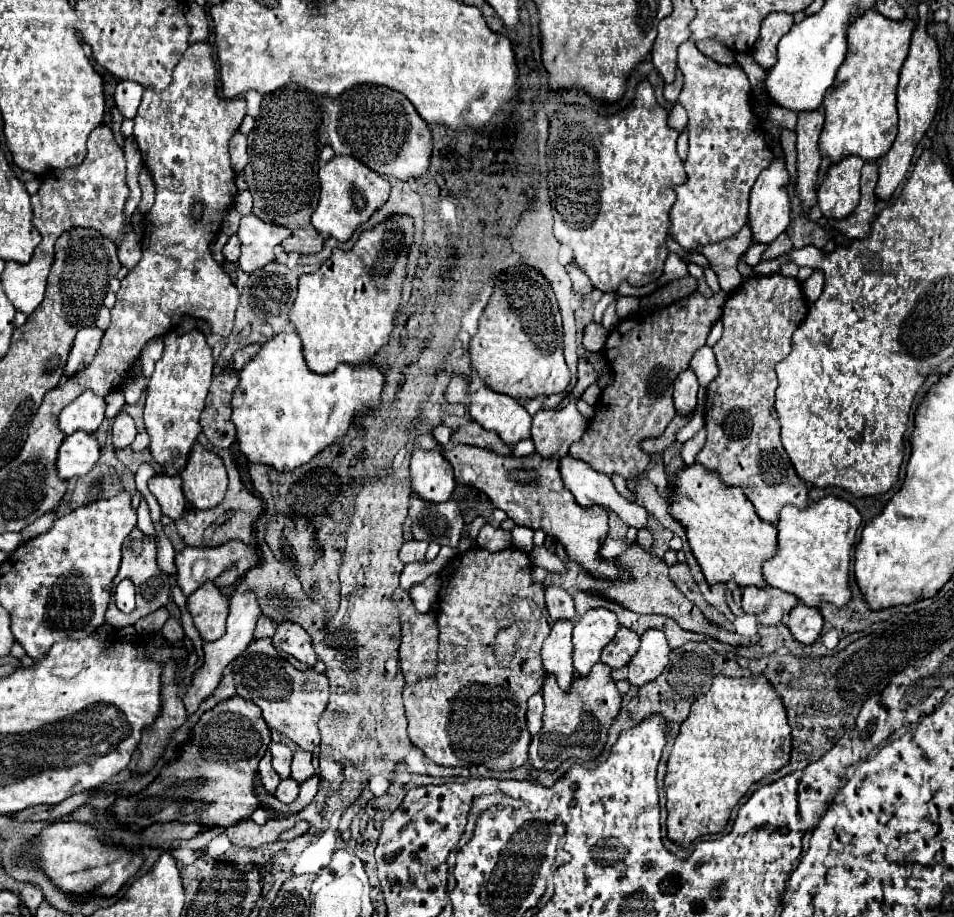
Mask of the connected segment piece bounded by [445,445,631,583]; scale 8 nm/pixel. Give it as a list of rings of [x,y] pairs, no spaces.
[[[453,445],[449,451],[445,449],[445,459],[453,465],[455,481],[461,485],[471,485],[483,491],[495,507],[503,509],[515,525],[531,527],[533,531],[541,529],[545,535],[557,539],[565,551],[569,561],[581,565],[587,573],[597,579],[609,579],[611,583],[631,583],[631,573],[625,571],[615,559],[603,559],[599,555],[605,537],[607,537],[607,513],[603,507],[579,507],[573,495],[563,487],[559,475],[557,459],[543,459],[537,453],[527,457],[511,457],[511,455],[495,455],[483,447],[467,447]]]

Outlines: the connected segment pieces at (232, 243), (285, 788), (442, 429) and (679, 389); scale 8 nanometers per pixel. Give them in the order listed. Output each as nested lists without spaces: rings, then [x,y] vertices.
[[[233,235],[233,237],[227,241],[227,245],[225,245],[225,249],[223,249],[223,255],[225,255],[227,261],[233,261],[233,263],[239,261],[241,247],[239,247],[239,239],[237,239],[237,235]]]
[[[285,779],[285,781],[281,781],[279,787],[275,789],[275,797],[277,797],[281,803],[285,803],[285,805],[293,803],[297,795],[299,795],[299,785],[297,785],[295,779]]]
[[[439,425],[439,427],[435,427],[435,429],[431,431],[431,435],[435,437],[435,441],[441,443],[441,445],[449,445],[451,433],[453,433],[453,429],[451,429],[451,427],[445,427],[445,425]]]
[[[691,367],[685,369],[683,373],[679,373],[679,377],[675,381],[675,391],[673,391],[673,401],[675,401],[677,413],[691,413],[695,409],[697,389],[699,389],[699,381]]]

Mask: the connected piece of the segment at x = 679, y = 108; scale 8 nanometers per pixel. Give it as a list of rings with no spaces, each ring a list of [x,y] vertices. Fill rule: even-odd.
[[[675,103],[671,107],[671,127],[685,127],[687,125],[687,111],[683,109],[683,105]]]

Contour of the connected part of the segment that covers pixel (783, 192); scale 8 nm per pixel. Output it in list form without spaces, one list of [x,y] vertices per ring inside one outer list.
[[[773,155],[771,165],[761,171],[759,179],[755,181],[749,197],[749,221],[751,221],[751,231],[753,231],[753,241],[757,243],[771,243],[775,241],[789,225],[791,221],[791,205],[789,205],[789,185],[791,177],[785,167],[785,159],[779,155]]]

